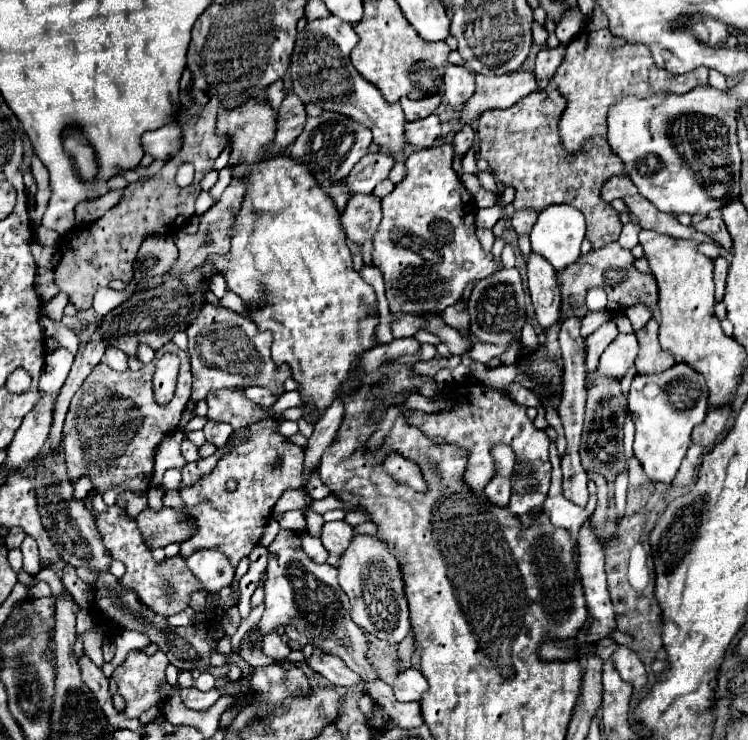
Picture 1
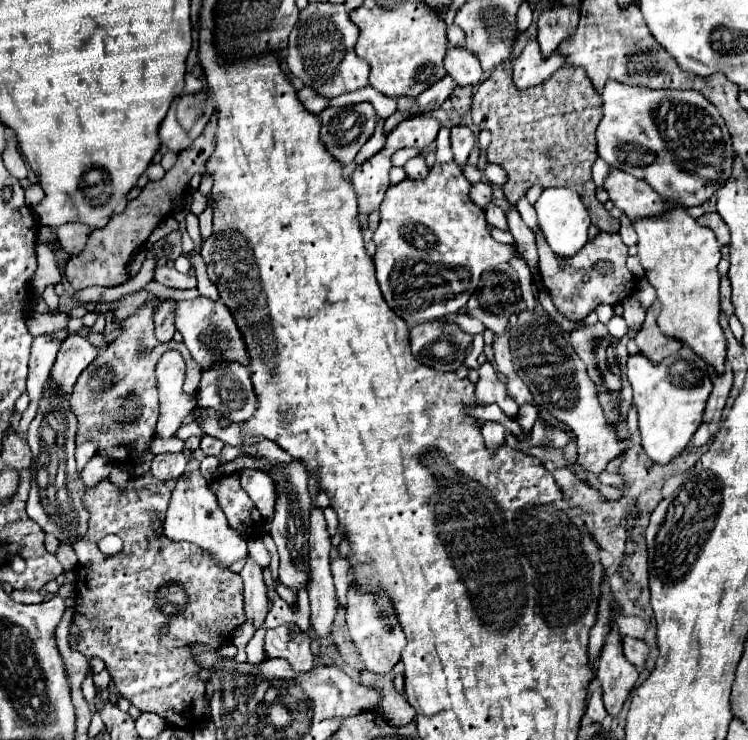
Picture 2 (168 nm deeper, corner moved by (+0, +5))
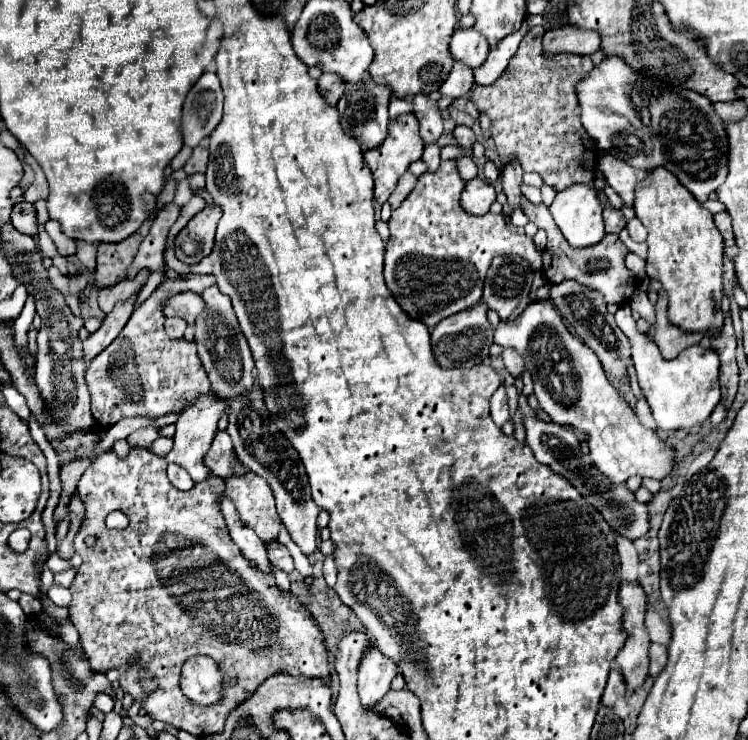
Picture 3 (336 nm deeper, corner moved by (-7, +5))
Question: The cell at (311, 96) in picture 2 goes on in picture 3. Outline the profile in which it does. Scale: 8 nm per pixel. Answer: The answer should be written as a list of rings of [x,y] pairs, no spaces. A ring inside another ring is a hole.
[[[324,73],[318,79],[318,83],[320,83],[320,93],[326,97],[326,101],[336,105],[338,99],[342,97],[342,93],[344,93],[344,79],[334,75],[334,73]]]

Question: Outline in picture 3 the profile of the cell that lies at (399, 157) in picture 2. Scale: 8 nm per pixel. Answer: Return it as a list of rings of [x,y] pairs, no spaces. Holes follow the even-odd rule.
[[[418,93],[412,99],[412,115],[420,123],[420,137],[424,143],[434,143],[442,135],[442,113],[438,109],[438,101],[432,101],[428,95]]]

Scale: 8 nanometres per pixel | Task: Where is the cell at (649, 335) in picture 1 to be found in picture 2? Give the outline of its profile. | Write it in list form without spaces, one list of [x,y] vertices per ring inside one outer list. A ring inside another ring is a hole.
[[[653,303],[647,311],[645,323],[635,335],[635,343],[639,351],[651,361],[651,363],[661,363],[665,357],[677,353],[681,349],[681,341],[673,337],[665,337],[659,327],[657,327],[657,315],[659,315],[659,303]]]

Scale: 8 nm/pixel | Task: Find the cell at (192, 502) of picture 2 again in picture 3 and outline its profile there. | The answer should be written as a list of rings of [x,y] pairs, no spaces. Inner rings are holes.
[[[208,393],[208,395],[200,395],[198,399],[194,399],[186,409],[182,409],[182,413],[178,415],[178,421],[176,421],[176,435],[174,435],[174,444],[172,451],[170,451],[165,459],[168,463],[176,463],[180,467],[184,467],[190,477],[194,479],[194,483],[198,481],[204,481],[210,471],[206,469],[202,457],[204,453],[210,449],[210,443],[214,439],[214,433],[218,431],[218,421],[220,417],[224,415],[224,411],[228,409],[228,401],[216,397],[214,393]]]

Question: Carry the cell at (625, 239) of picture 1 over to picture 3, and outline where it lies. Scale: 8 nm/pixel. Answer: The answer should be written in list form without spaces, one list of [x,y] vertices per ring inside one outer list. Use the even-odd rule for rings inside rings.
[[[634,217],[634,219],[630,219],[628,221],[628,225],[626,225],[626,229],[628,229],[628,233],[630,233],[630,237],[634,239],[634,241],[646,241],[646,227],[642,225],[642,221],[638,219],[638,217]]]

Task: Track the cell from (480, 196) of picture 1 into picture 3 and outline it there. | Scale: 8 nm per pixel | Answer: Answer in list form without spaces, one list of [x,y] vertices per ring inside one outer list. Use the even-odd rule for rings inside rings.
[[[474,177],[466,183],[462,197],[460,197],[460,205],[470,215],[484,215],[484,213],[488,213],[494,199],[496,199],[494,187],[490,183],[486,183],[484,179]]]

